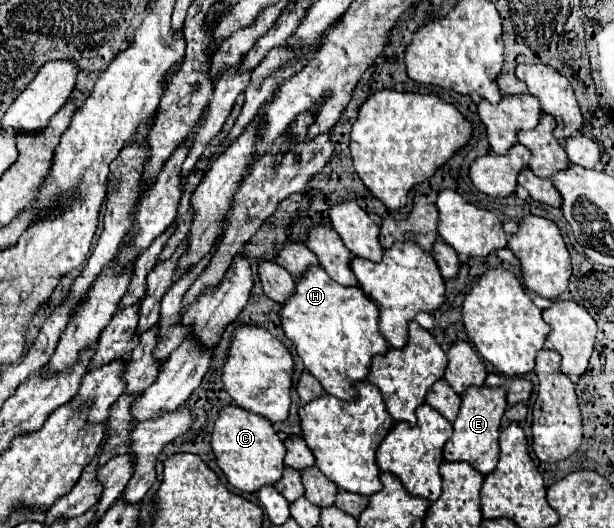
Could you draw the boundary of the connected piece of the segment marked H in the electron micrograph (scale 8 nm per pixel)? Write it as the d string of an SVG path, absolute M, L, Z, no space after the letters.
M321 266L307 268L291 294L281 304L281 328L297 350L307 372L311 372L323 390L341 400L353 400L353 382L363 380L369 372L371 358L383 354L389 344L379 334L379 310L359 286L341 286L323 272Z

